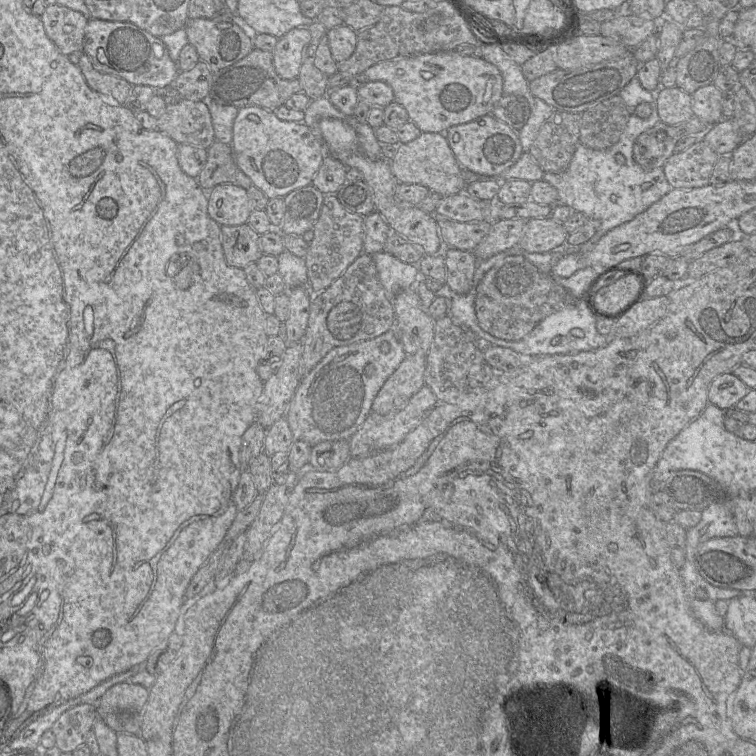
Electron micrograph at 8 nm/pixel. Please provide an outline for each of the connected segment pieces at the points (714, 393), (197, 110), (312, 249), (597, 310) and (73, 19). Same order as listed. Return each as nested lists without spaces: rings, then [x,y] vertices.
[[[732,372],[718,376],[710,385],[708,400],[722,410],[732,409],[750,390],[742,380]]]
[[[182,98],[178,103],[168,105],[164,114],[158,118],[158,130],[178,144],[189,144],[204,149],[208,149],[216,140],[211,114],[203,101]]]
[[[324,194],[322,208],[313,226],[314,237],[304,257],[308,288],[317,294],[329,287],[363,253],[364,216],[345,209],[335,194]]]
[[[631,272],[616,282],[601,288],[587,300],[588,307],[596,315],[617,315],[638,293],[645,283],[638,272]]]
[[[57,3],[48,5],[39,17],[47,36],[61,53],[68,56],[82,51],[89,18]]]

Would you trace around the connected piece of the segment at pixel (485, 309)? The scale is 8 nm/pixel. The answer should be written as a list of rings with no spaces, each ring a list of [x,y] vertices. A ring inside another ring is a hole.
[[[514,254],[490,268],[476,288],[475,314],[480,328],[508,341],[526,337],[547,316],[575,302],[551,274],[541,272],[523,254]]]

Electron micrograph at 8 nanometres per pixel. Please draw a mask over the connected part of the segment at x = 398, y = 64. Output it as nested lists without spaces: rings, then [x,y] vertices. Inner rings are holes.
[[[437,51],[415,56],[381,61],[364,72],[368,81],[383,81],[393,90],[394,101],[402,105],[421,132],[442,132],[447,128],[466,123],[490,114],[493,105],[503,95],[503,78],[499,69],[481,57],[463,56],[453,51]]]

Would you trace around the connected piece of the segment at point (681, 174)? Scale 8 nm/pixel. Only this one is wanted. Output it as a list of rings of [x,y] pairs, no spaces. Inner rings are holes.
[[[699,139],[687,149],[673,153],[664,163],[664,175],[673,189],[699,188],[709,184],[718,155]]]

